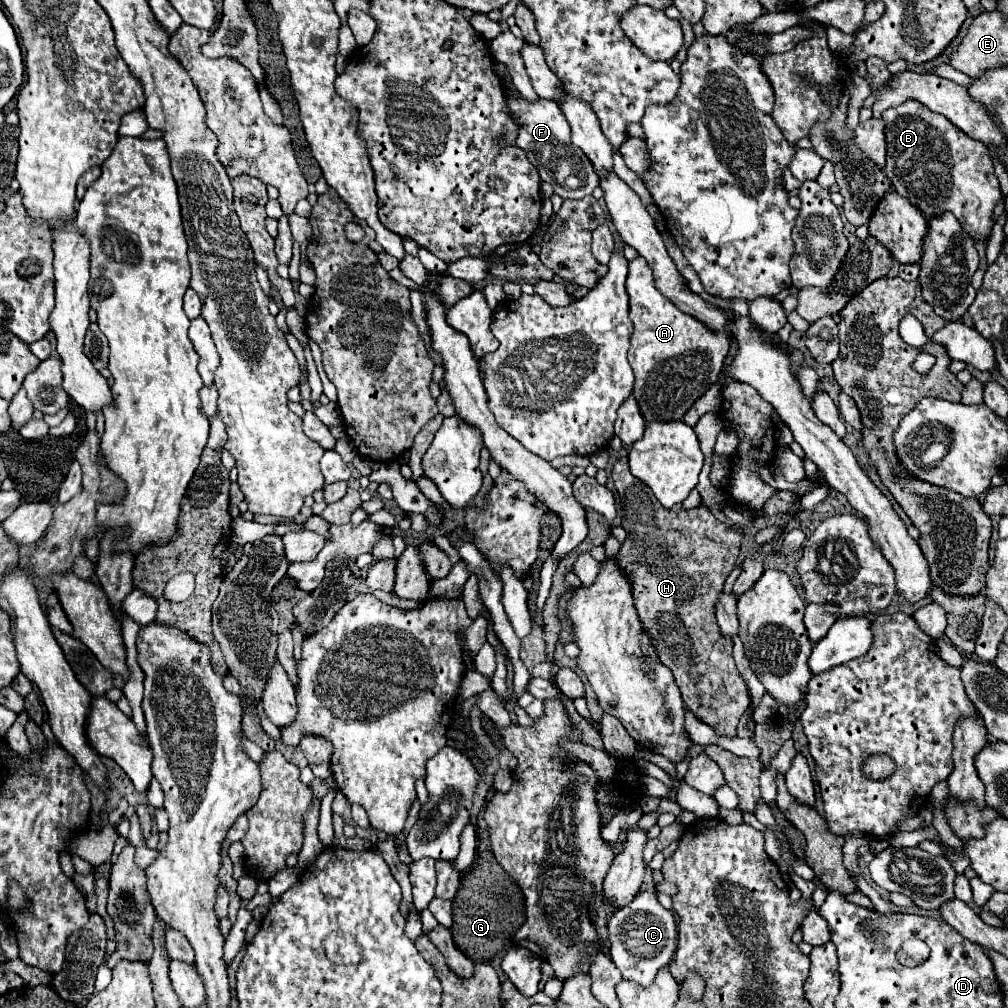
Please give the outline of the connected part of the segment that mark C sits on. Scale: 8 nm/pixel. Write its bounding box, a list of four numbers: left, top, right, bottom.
[610,892,676,986]

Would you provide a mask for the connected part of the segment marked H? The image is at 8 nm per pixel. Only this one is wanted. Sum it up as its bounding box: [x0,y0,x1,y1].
[612,457,750,738]

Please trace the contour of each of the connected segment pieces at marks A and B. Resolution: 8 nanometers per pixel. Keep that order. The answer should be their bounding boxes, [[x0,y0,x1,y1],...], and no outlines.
[[626,256,730,422],[882,100,1002,238]]

